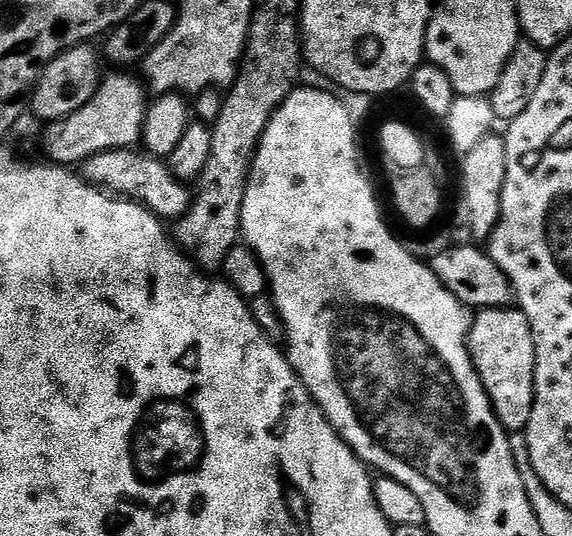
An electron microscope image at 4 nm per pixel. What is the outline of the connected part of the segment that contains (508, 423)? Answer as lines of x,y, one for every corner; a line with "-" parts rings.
488,308
473,317
468,337
470,357
488,394
494,413
507,433
525,433
534,401
534,339
528,318
521,310

